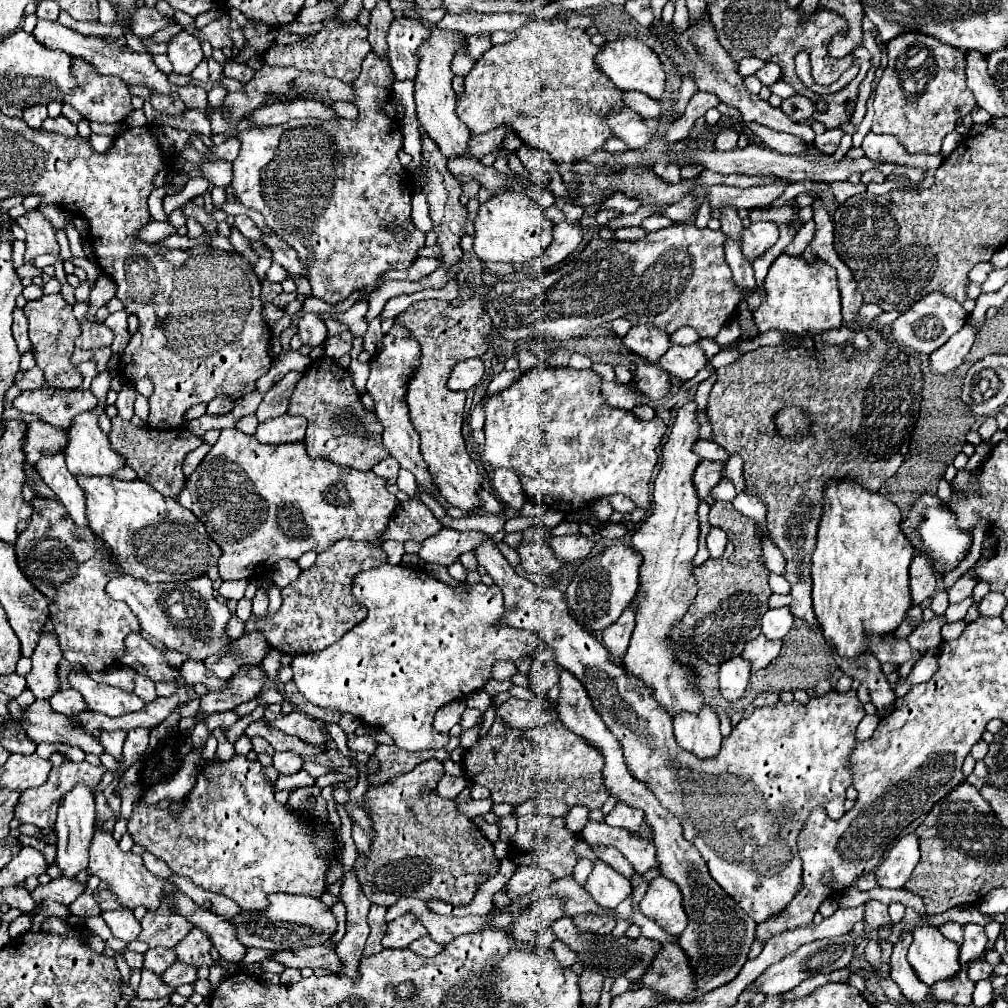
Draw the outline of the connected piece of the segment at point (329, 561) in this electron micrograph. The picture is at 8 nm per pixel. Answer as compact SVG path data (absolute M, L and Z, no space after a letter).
M354 540L336 542L330 546L330 550L318 554L316 562L308 570L300 572L300 576L282 590L280 610L272 618L250 618L246 622L246 632L260 628L272 648L290 656L324 650L338 642L348 630L352 630L367 616L366 607L352 596L350 580L358 572L376 568L386 562L388 556L380 546Z

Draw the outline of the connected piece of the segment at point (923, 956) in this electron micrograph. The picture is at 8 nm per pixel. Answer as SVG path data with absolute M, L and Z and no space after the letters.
M918 926L908 950L908 962L916 970L918 978L928 986L950 980L960 972L958 952L958 944L942 936L938 928Z

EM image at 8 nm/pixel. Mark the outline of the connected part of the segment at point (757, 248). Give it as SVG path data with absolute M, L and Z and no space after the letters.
M756 222L744 228L742 232L742 252L752 262L756 256L764 254L778 240L778 224L776 222Z

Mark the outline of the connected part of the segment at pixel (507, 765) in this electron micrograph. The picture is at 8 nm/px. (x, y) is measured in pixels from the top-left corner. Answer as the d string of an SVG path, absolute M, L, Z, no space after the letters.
M496 720L490 732L480 738L462 758L464 774L470 782L490 790L490 798L518 806L530 798L546 796L568 804L582 804L590 810L602 808L608 794L602 786L602 756L582 738L574 738L562 724L546 724L530 730L506 730Z

